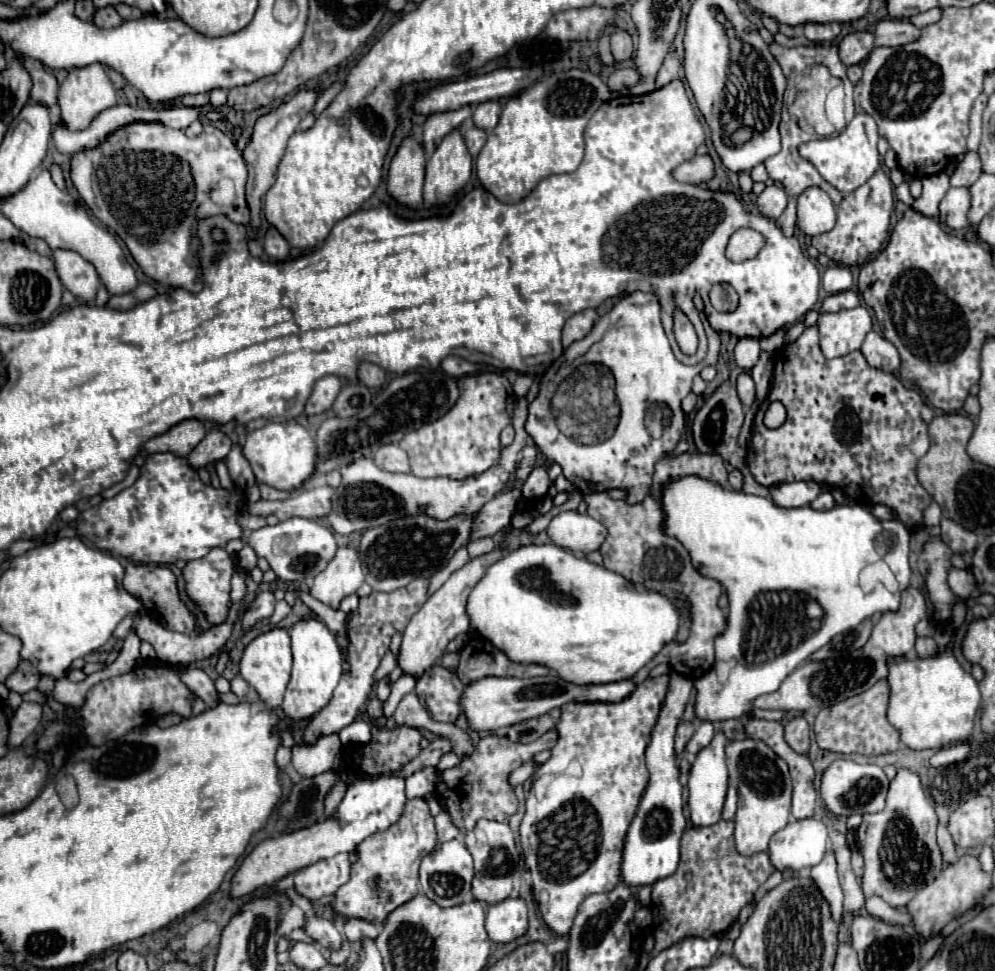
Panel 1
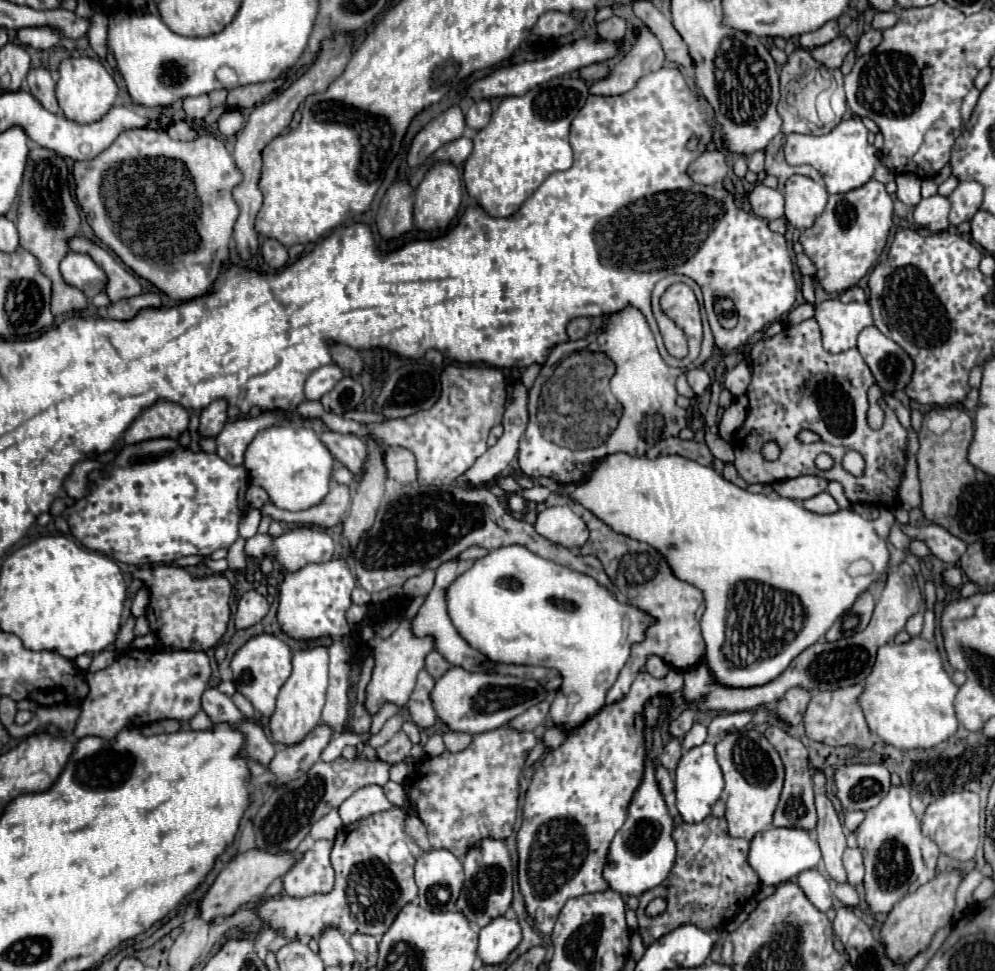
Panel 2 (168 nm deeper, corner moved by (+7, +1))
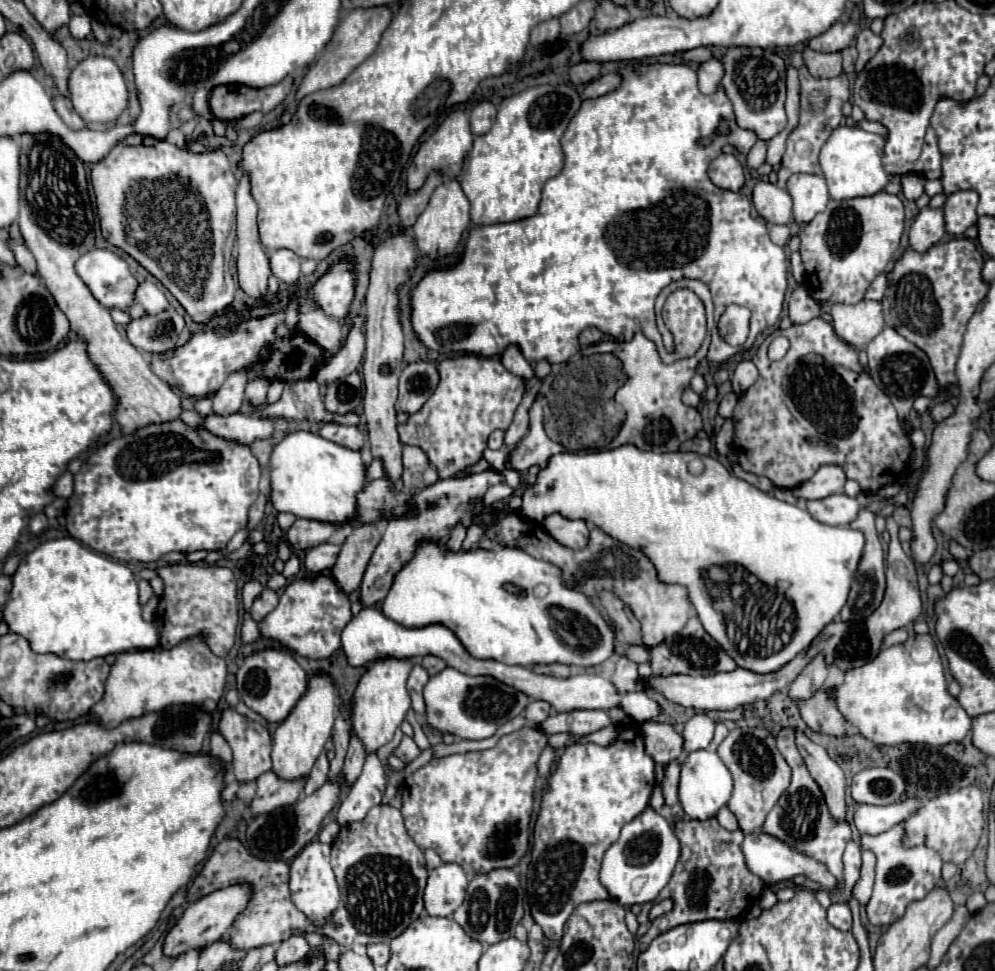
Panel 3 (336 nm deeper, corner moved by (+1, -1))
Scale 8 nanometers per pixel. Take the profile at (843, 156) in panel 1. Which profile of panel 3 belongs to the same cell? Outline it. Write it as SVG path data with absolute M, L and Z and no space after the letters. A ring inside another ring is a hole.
M838 126L820 152L820 166L828 184L828 192L834 200L848 200L858 196L872 196L884 190L888 176L882 168L882 152L886 138L880 134L864 132L860 128Z

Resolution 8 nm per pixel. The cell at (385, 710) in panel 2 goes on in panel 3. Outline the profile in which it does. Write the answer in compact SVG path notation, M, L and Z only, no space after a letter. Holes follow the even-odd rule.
M368 754L364 762L364 770L360 778L354 782L348 796L342 800L336 822L340 826L364 820L364 816L370 812L372 806L378 806L382 802L386 790L386 774L376 754Z

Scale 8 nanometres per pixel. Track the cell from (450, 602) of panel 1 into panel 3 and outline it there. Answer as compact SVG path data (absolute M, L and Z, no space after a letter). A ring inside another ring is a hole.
M378 660L372 662L366 674L360 678L352 696L350 726L352 726L352 736L364 742L366 754L376 752L380 746L388 744L396 728L406 718L406 712L410 710L410 696L406 690L406 680L410 670L412 670L410 660Z

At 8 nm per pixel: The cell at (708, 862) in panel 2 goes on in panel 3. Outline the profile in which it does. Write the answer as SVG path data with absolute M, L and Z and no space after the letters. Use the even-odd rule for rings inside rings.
M716 818L710 820L680 820L674 824L674 834L680 840L680 858L674 868L674 874L670 882L664 886L660 896L654 902L648 902L642 906L642 912L638 916L638 922L648 922L648 912L654 904L662 902L664 898L670 898L674 902L674 908L650 922L650 930L638 938L640 946L648 946L656 936L662 932L690 922L702 922L702 920L732 920L742 918L750 906L756 904L758 896L764 890L764 882L752 874L746 868L744 854L740 850L740 844L744 840L744 832L728 832L724 830Z

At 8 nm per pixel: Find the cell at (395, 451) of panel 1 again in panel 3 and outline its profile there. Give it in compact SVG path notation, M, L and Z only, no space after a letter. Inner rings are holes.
M404 446L404 474L402 486L408 490L424 490L440 480L436 466L428 460L424 450L418 446Z

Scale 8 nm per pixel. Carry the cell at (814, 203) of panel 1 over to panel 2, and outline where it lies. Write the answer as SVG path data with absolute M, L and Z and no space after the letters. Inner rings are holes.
M792 176L786 182L786 220L794 228L810 228L824 212L828 192L824 184L806 176Z

